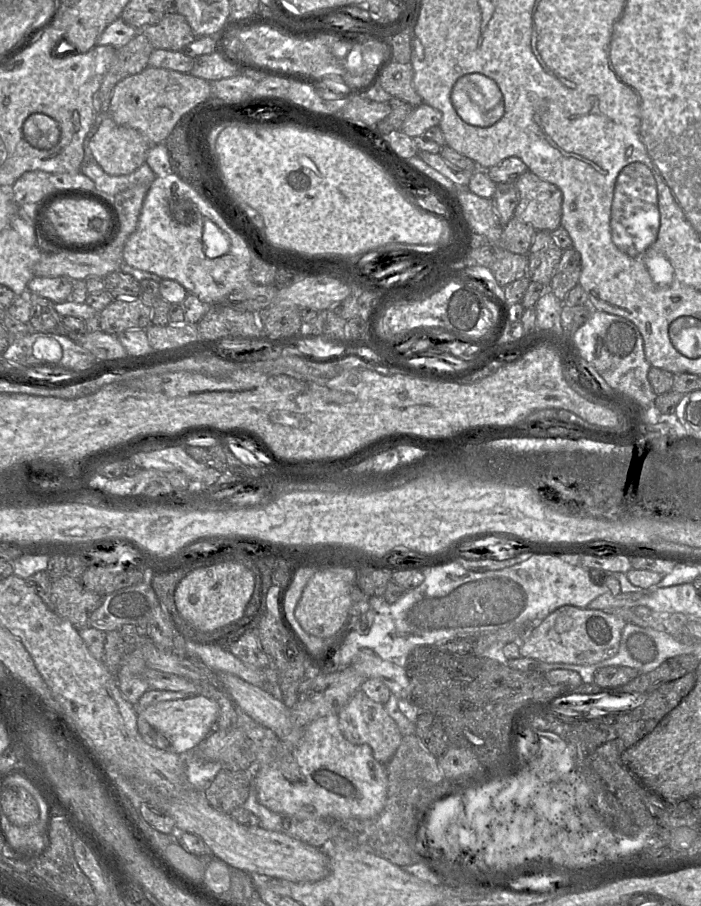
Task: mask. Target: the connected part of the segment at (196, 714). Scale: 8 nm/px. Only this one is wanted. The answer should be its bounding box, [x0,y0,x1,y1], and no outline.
[137,695,219,754]

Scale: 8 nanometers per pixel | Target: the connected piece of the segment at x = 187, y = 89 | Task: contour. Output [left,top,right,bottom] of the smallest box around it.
[106,67,211,145]

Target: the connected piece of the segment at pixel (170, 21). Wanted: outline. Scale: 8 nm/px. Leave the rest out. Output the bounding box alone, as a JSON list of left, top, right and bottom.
[138,14,196,51]

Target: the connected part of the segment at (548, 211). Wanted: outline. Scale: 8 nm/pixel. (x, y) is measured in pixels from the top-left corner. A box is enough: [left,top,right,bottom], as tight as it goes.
[514,171,562,232]

